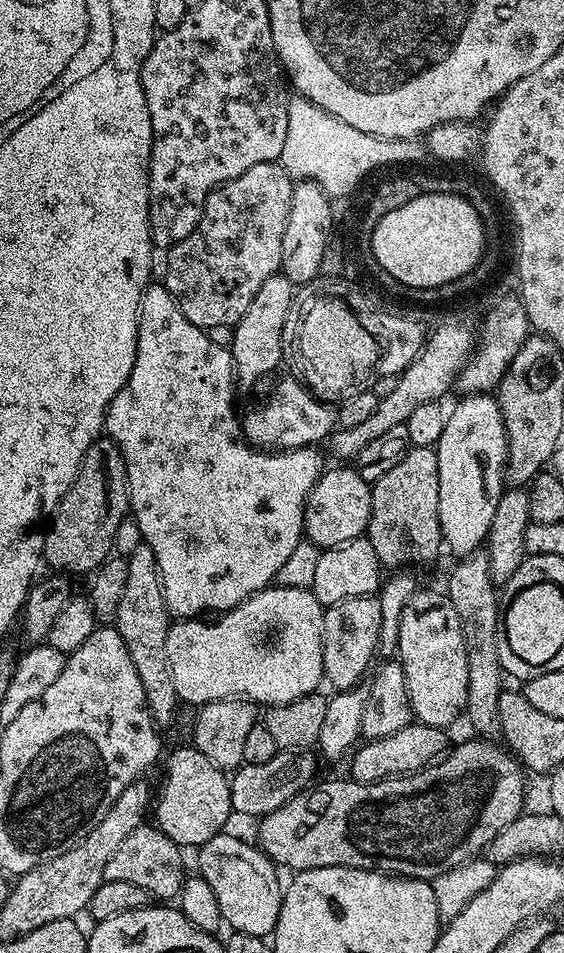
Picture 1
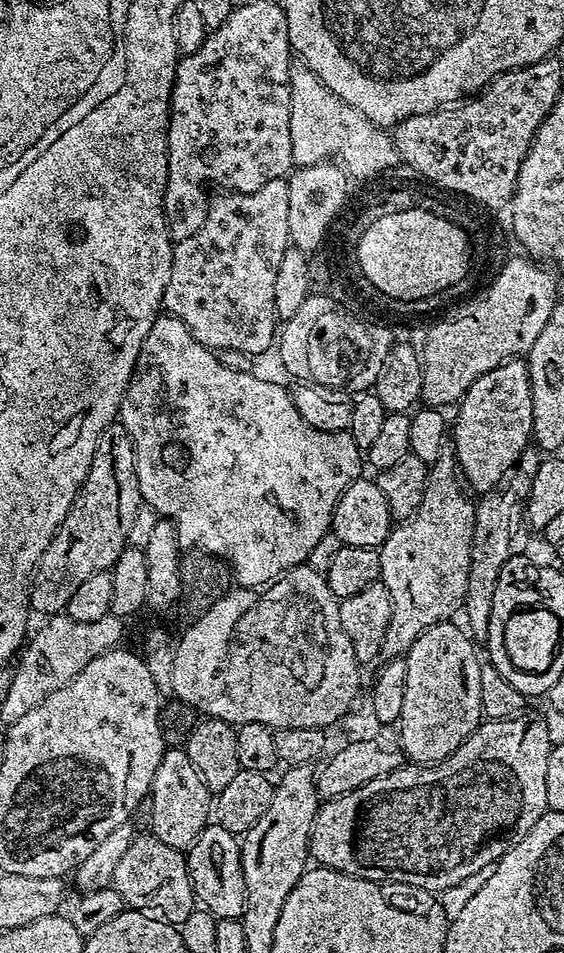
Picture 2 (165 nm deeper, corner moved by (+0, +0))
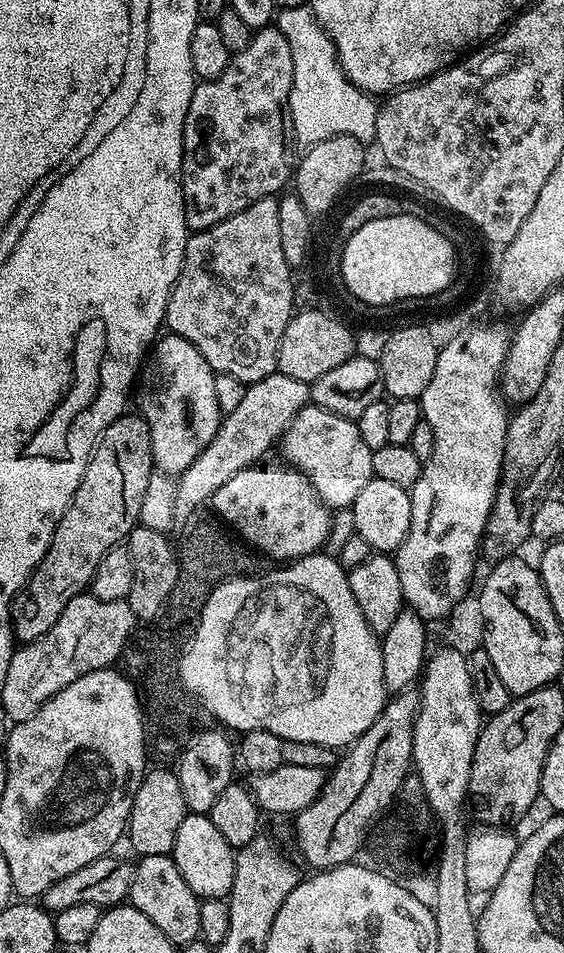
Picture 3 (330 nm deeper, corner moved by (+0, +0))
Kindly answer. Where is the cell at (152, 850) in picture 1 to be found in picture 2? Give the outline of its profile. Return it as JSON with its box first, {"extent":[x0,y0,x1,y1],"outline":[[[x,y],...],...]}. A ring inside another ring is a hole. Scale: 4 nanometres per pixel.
{"extent":[111,834,198,926],"outline":[[[151,834],[133,835],[126,854],[122,854],[114,870],[111,887],[129,909],[145,912],[150,918],[177,926],[190,918],[198,904],[192,893],[187,855],[174,846],[166,846],[166,842]]]}

